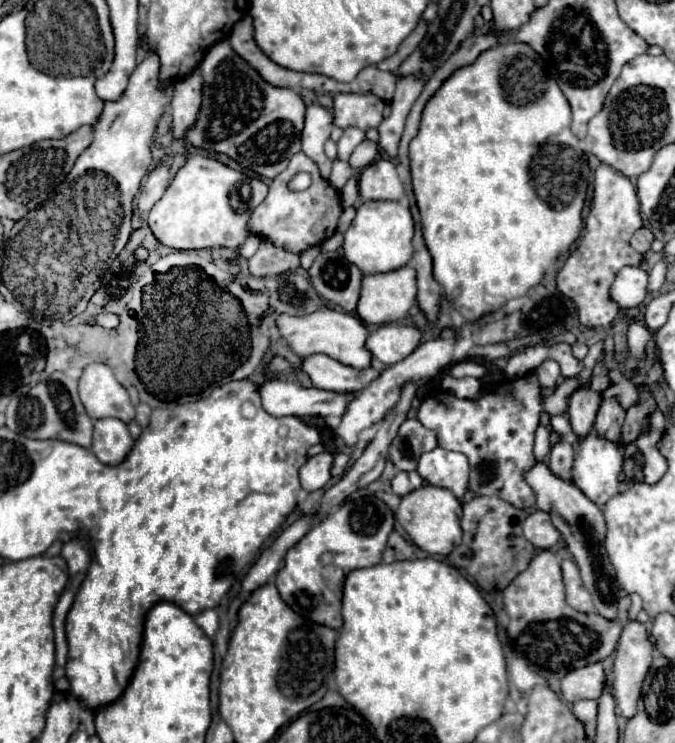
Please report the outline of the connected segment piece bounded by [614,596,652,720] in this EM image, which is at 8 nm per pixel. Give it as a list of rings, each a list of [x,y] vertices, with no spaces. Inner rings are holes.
[[[628,596],[620,598],[620,614],[618,618],[624,622],[624,634],[622,638],[618,640],[618,646],[616,646],[616,660],[614,660],[614,696],[616,696],[616,702],[618,702],[618,708],[620,708],[620,714],[624,718],[632,718],[636,714],[636,702],[638,702],[638,696],[640,696],[640,690],[642,690],[642,682],[644,682],[644,676],[652,664],[652,644],[648,642],[648,632],[638,632],[638,626],[642,624],[626,624],[626,610],[628,610]],[[624,600],[624,604],[622,604]],[[630,626],[636,626],[636,628],[630,628]],[[638,638],[642,638],[638,642]]]

